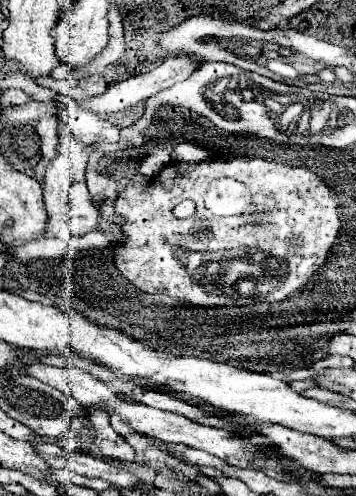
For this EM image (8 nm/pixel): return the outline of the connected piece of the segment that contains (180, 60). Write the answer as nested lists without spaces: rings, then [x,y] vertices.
[[[186,51],[170,53],[170,55],[168,55],[168,57],[166,57],[166,59],[164,59],[156,69],[152,69],[152,71],[148,71],[148,73],[142,73],[142,75],[138,75],[138,77],[132,77],[132,79],[126,79],[126,81],[120,81],[120,83],[116,83],[116,85],[108,87],[108,89],[106,89],[106,93],[102,93],[102,95],[98,95],[98,97],[92,97],[90,101],[82,103],[82,107],[86,107],[86,111],[114,113],[114,111],[120,111],[120,109],[124,109],[124,107],[136,105],[138,101],[146,101],[148,97],[156,95],[158,91],[168,89],[168,87],[176,85],[178,81],[188,79],[188,77],[196,71],[198,61],[200,61],[200,59],[196,59],[196,55],[186,53]]]

